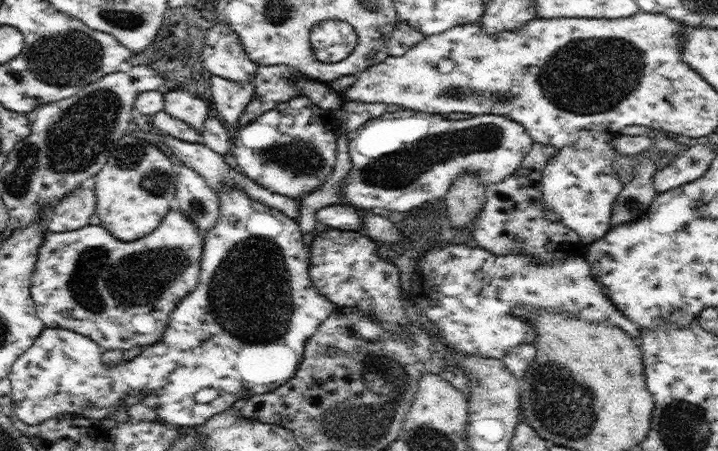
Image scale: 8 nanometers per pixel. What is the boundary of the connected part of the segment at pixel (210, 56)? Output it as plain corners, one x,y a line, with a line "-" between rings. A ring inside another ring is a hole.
216,21
210,30
208,30
201,57
203,65
210,74
226,78
226,80
232,82
253,82
258,70
258,65
246,55
240,38
224,22

